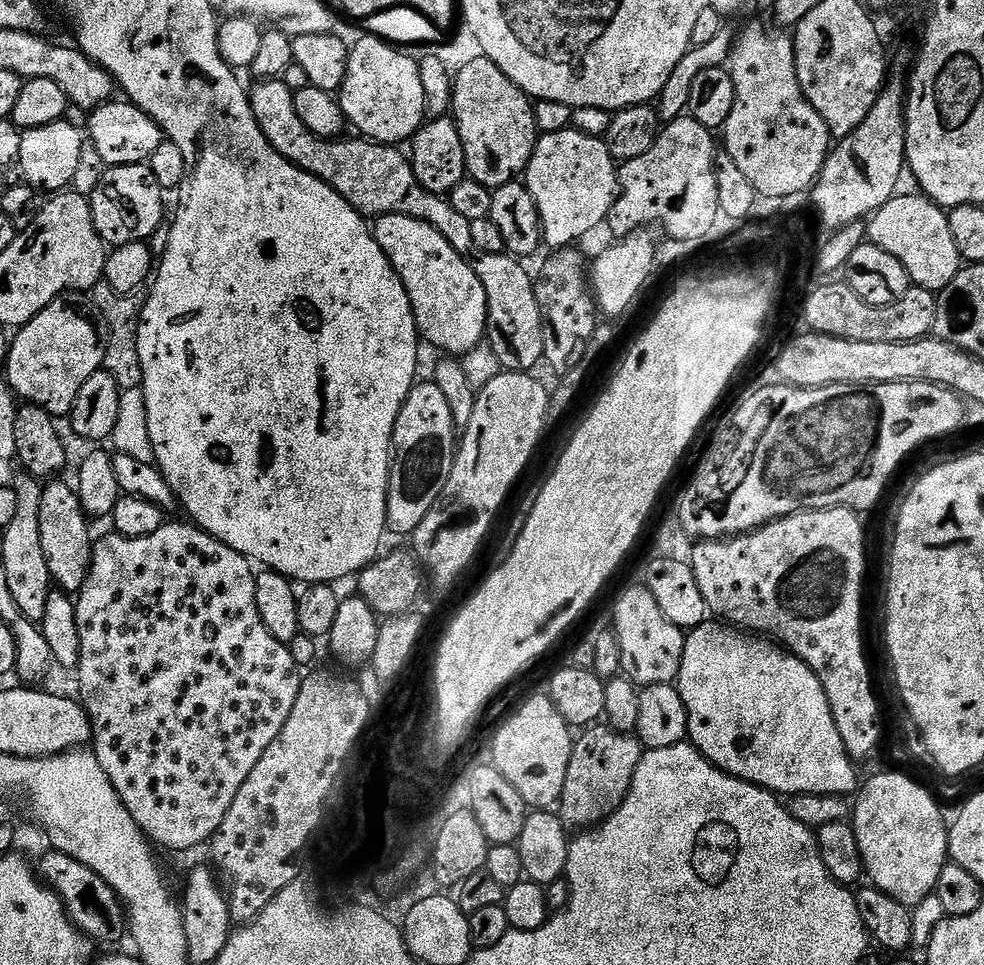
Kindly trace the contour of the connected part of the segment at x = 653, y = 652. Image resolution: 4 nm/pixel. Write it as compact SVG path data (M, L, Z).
M637 586L626 589L616 600L612 624L620 647L620 667L623 675L634 685L672 684L679 677L685 629L674 626L674 622L670 622L666 614L658 610L658 602L654 602L654 594L650 594L648 588Z

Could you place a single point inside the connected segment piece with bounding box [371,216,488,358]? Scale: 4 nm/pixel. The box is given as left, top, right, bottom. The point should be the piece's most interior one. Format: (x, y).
(450, 308)

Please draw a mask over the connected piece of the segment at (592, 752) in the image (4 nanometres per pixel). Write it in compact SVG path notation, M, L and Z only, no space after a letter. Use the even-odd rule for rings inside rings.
M589 726L575 737L570 766L566 766L566 786L562 786L558 815L572 830L591 830L612 816L628 797L640 765L642 745L635 735L600 727Z

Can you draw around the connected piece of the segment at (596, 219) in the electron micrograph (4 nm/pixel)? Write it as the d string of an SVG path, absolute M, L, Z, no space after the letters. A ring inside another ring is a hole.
M575 129L543 134L526 169L526 185L533 196L543 228L543 243L559 250L575 245L587 232L607 221L618 195L618 164L599 136L587 136Z

